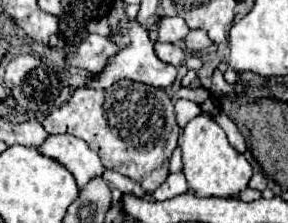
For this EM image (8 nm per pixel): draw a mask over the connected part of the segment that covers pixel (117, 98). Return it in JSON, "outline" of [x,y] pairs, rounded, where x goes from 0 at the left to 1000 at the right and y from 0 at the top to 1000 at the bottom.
{"outline":[[[420,354],[392,372],[378,399],[302,399],[302,390],[260,399],[233,462],[184,489],[156,525],[149,570],[163,596],[247,596],[302,632],[302,650],[351,704],[351,731],[372,758],[399,758],[420,785],[476,812],[503,865],[531,865],[580,794],[587,713],[615,659],[615,614],[622,614],[622,561],[608,543],[601,453],[580,435],[580,417],[566,399],[538,399],[503,372],[476,372],[448,354]]]}

